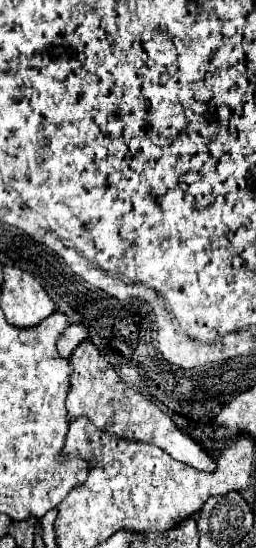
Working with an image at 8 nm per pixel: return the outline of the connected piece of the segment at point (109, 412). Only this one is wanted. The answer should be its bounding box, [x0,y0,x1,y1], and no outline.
[67,341,215,471]

